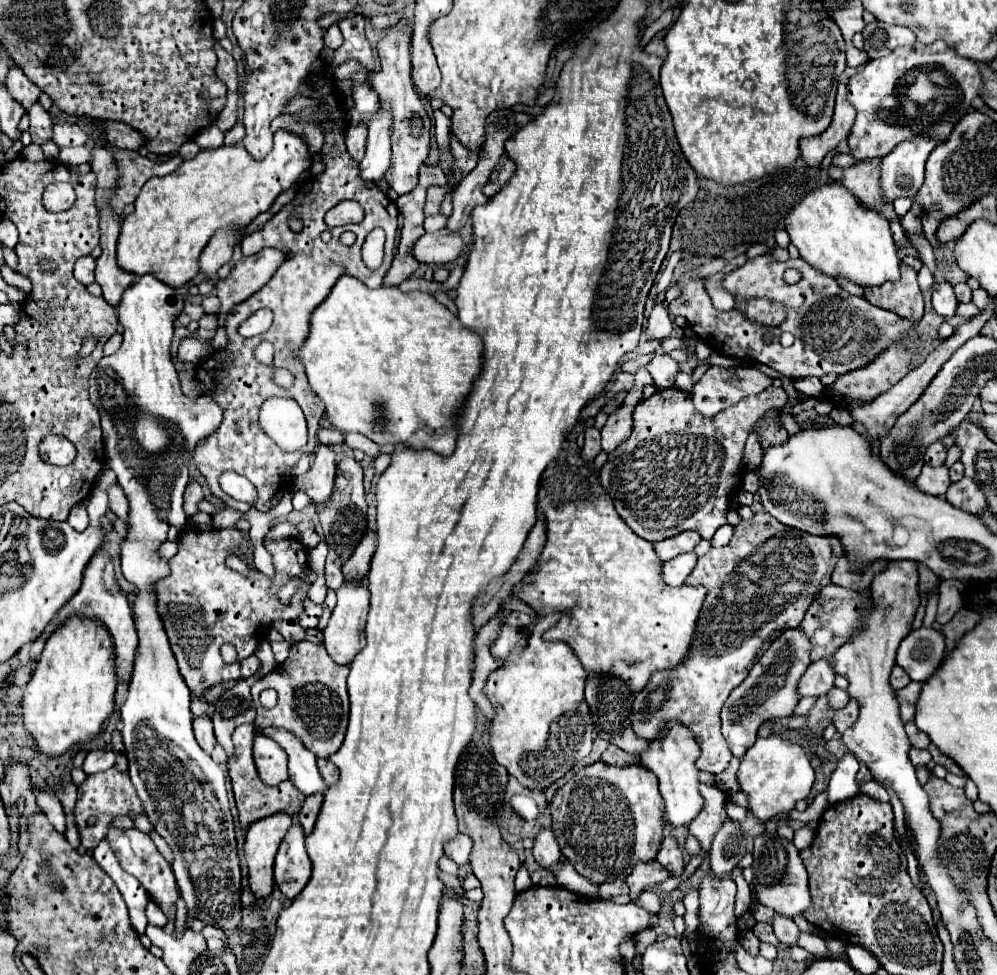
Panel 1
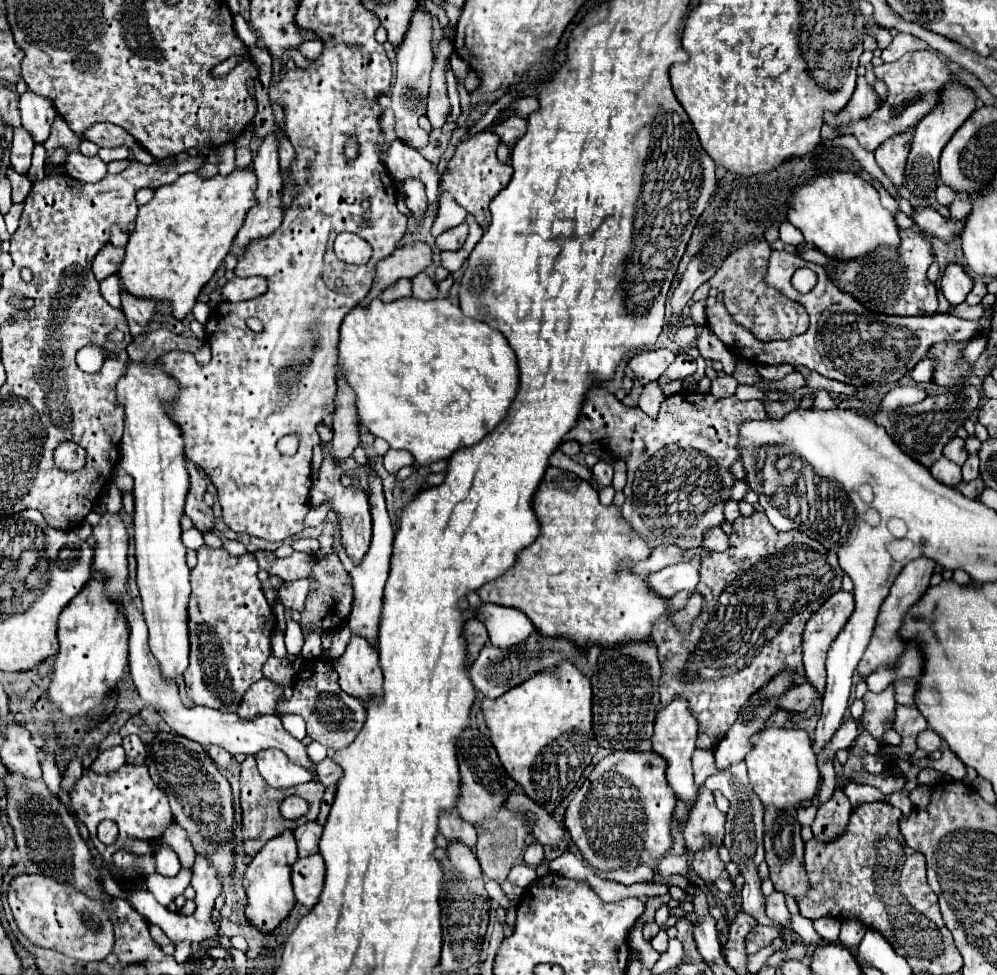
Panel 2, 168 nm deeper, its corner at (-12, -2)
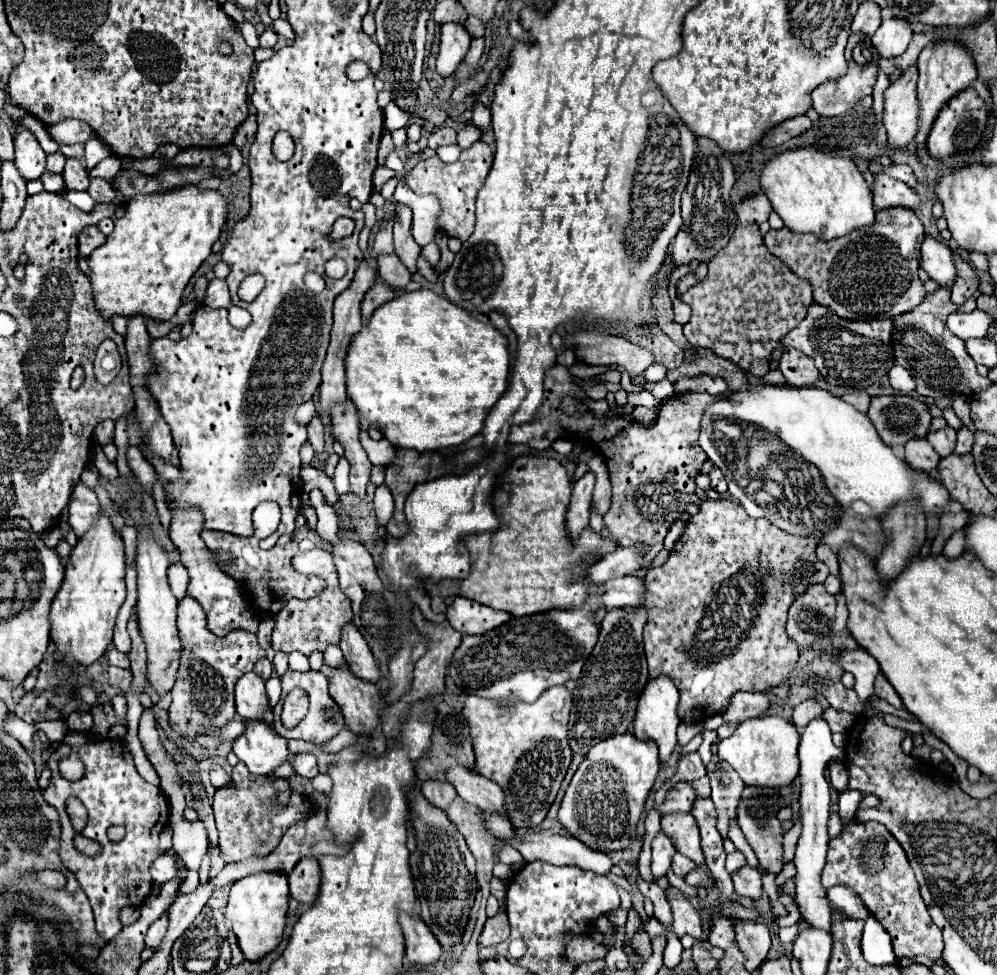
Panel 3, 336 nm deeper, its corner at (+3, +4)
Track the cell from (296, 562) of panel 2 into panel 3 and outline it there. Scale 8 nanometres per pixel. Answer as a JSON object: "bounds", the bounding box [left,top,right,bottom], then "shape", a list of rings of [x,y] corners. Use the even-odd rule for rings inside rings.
{"bounds":[200,531,326,615],"shape":[[[202,531],[200,537],[208,545],[210,551],[226,551],[230,553],[230,565],[226,563],[224,573],[228,573],[232,579],[238,581],[240,587],[248,591],[252,599],[257,599],[257,605],[251,605],[252,609],[260,615],[270,614],[270,606],[276,599],[312,599],[320,595],[326,589],[324,579],[320,577],[308,577],[292,567],[292,557],[298,549],[296,541],[290,541],[288,545],[274,545],[270,551],[264,551],[258,547],[258,539],[252,537],[236,537],[220,531]]]}

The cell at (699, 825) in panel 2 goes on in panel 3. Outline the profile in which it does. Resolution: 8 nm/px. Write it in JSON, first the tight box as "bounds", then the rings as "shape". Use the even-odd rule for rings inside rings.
{"bounds":[656,781,696,813],"shape":[[[680,781],[680,783],[674,783],[670,787],[664,803],[658,805],[656,809],[660,813],[678,813],[678,811],[686,813],[686,811],[690,811],[694,799],[696,799],[696,791],[688,783],[682,783]]]}

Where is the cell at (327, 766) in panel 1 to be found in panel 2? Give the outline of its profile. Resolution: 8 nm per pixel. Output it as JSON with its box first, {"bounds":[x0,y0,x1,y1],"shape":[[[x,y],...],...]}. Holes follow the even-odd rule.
{"bounds":[317,757,343,787],"shape":[[[325,757],[321,763],[317,763],[317,779],[319,779],[325,787],[337,785],[337,783],[341,781],[341,777],[343,777],[343,771],[341,771],[341,767],[339,767],[333,759]]]}

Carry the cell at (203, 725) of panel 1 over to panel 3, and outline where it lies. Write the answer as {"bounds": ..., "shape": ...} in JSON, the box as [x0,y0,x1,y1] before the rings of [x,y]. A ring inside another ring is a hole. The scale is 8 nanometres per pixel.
{"bounds":[210,765,232,789],"shape":[[[214,765],[214,767],[212,767],[210,779],[212,779],[212,785],[214,785],[216,789],[222,789],[222,787],[230,787],[230,785],[232,785],[230,775],[226,775],[226,771],[224,771],[220,765]]]}

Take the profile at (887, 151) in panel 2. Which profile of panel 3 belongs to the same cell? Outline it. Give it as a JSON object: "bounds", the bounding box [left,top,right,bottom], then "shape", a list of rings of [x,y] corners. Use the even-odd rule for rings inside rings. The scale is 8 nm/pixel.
{"bounds":[884,65,920,147],"shape":[[[910,65],[900,79],[892,81],[884,91],[884,127],[888,131],[888,141],[896,147],[906,147],[916,135],[920,117],[916,83],[918,69]]]}

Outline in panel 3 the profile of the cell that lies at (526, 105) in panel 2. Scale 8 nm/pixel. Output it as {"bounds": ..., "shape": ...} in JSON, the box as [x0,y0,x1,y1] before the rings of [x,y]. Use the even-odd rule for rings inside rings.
{"bounds":[457,123,481,149],"shape":[[[468,123],[457,133],[457,145],[462,149],[468,149],[473,143],[478,141],[481,131],[475,125]]]}

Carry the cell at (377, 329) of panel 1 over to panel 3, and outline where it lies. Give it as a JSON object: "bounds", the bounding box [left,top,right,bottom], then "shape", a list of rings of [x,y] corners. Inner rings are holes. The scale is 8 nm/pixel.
{"bounds":[346,289,508,453],"shape":[[[428,289],[402,293],[398,299],[392,299],[388,303],[384,303],[380,309],[376,309],[370,323],[364,325],[362,331],[354,337],[354,341],[348,349],[348,355],[346,355],[346,391],[348,391],[348,397],[356,403],[364,421],[378,427],[380,431],[384,431],[384,437],[392,445],[404,447],[404,449],[416,449],[420,453],[436,451],[442,447],[454,447],[454,445],[466,443],[474,435],[478,435],[484,427],[486,415],[490,413],[494,403],[504,395],[506,385],[508,385],[508,339],[494,325],[472,319],[464,309],[456,307],[452,301],[448,301]]]}

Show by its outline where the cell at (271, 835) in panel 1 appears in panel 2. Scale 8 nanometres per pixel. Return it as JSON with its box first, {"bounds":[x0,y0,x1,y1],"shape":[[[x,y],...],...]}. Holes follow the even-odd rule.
{"bounds":[245,829,297,933],"shape":[[[285,829],[281,835],[269,839],[259,855],[251,859],[245,871],[245,891],[247,891],[247,907],[245,915],[247,919],[257,925],[263,933],[271,933],[283,917],[289,915],[291,907],[295,905],[293,887],[291,887],[291,863],[297,859],[297,847],[295,837],[291,829]]]}

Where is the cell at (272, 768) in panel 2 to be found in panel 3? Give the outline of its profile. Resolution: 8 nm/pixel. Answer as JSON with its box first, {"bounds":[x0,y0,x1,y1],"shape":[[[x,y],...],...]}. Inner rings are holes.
{"bounds":[234,721,288,775],"shape":[[[246,721],[246,729],[234,741],[236,757],[246,763],[246,767],[256,775],[270,775],[276,767],[280,767],[288,757],[288,739],[276,735],[276,731],[264,721]]]}

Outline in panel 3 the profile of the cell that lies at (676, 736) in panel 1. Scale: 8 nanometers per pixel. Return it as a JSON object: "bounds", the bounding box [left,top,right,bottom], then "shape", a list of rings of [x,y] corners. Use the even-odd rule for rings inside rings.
{"bounds":[634,675,680,763],"shape":[[[660,675],[656,679],[648,679],[648,683],[644,685],[640,699],[638,699],[638,707],[636,707],[636,717],[634,717],[634,735],[638,739],[652,739],[658,743],[660,749],[660,761],[666,763],[668,757],[672,755],[674,747],[676,747],[676,727],[680,723],[678,715],[676,715],[676,707],[678,707],[678,689],[676,685]]]}

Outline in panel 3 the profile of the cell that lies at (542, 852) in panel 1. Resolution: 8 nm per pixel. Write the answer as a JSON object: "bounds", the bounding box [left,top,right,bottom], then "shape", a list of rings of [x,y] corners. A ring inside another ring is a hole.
{"bounds":[448,765,504,813],"shape":[[[452,765],[448,771],[448,783],[454,785],[456,793],[466,801],[476,805],[482,811],[494,811],[494,813],[504,813],[504,793],[502,789],[482,777],[482,775],[474,775],[468,769],[462,769],[460,765]]]}

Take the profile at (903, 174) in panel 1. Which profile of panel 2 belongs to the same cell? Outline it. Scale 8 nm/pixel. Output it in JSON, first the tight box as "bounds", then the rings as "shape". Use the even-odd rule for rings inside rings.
{"bounds":[905,87,975,197],"shape":[[[949,87],[947,95],[943,95],[943,107],[939,111],[931,111],[925,115],[921,123],[915,127],[911,151],[905,165],[905,187],[917,197],[931,197],[939,185],[939,155],[943,147],[949,143],[953,133],[965,123],[965,119],[975,111],[975,95],[969,87]]]}

